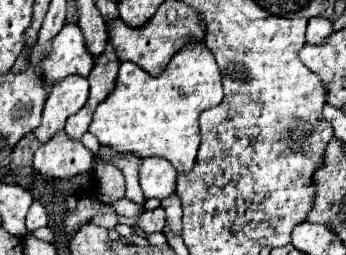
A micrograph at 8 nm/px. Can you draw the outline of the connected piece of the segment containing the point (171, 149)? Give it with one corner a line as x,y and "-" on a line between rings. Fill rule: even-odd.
189,41
171,57
159,77
149,75
131,61
121,61
115,87
97,107
89,133
93,133
101,145
129,151
143,159
157,155
171,161
177,171
189,171
201,141
197,117
201,111
219,105
221,99
221,73
213,53
205,43

